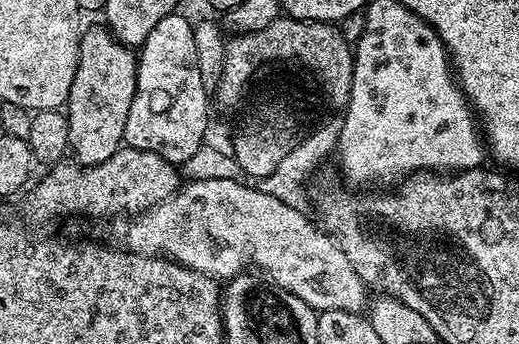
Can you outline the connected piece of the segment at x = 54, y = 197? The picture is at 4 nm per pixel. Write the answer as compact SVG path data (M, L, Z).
M123 145L108 161L95 167L83 167L77 162L59 161L38 183L34 191L34 203L46 219L57 215L110 215L126 217L131 213L147 211L152 205L173 195L180 186L179 168L164 161L156 153L137 151Z

